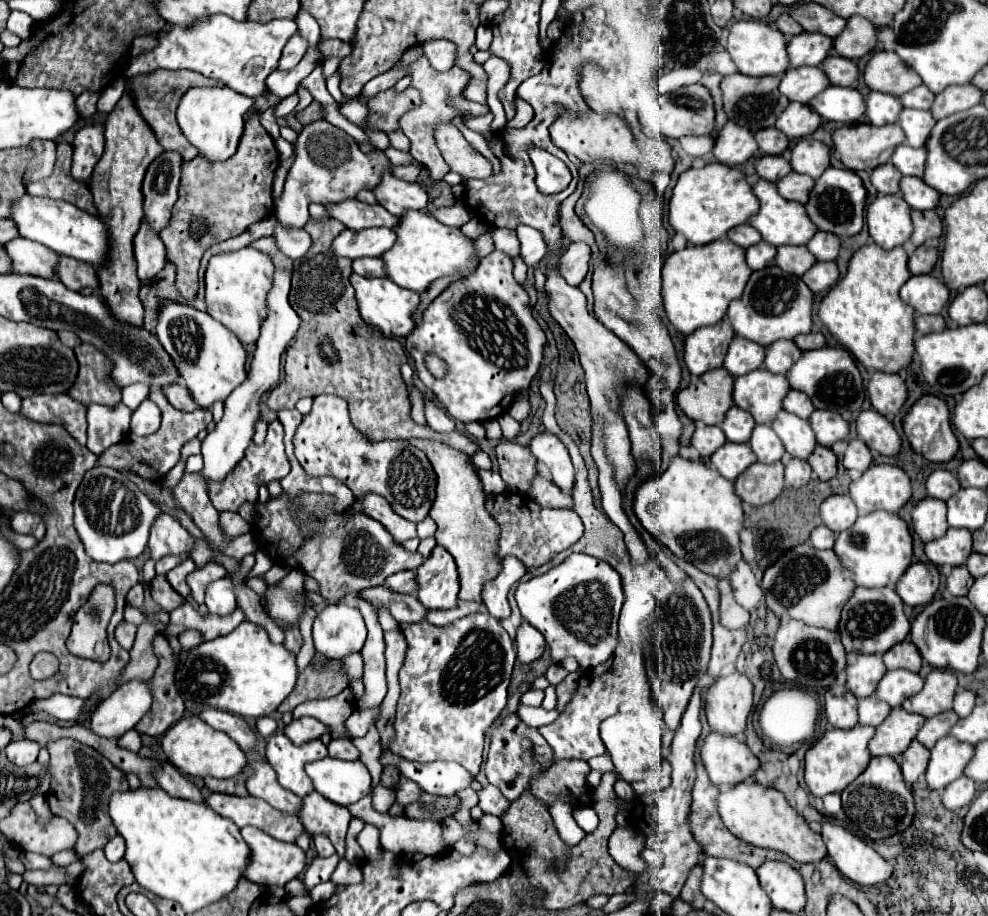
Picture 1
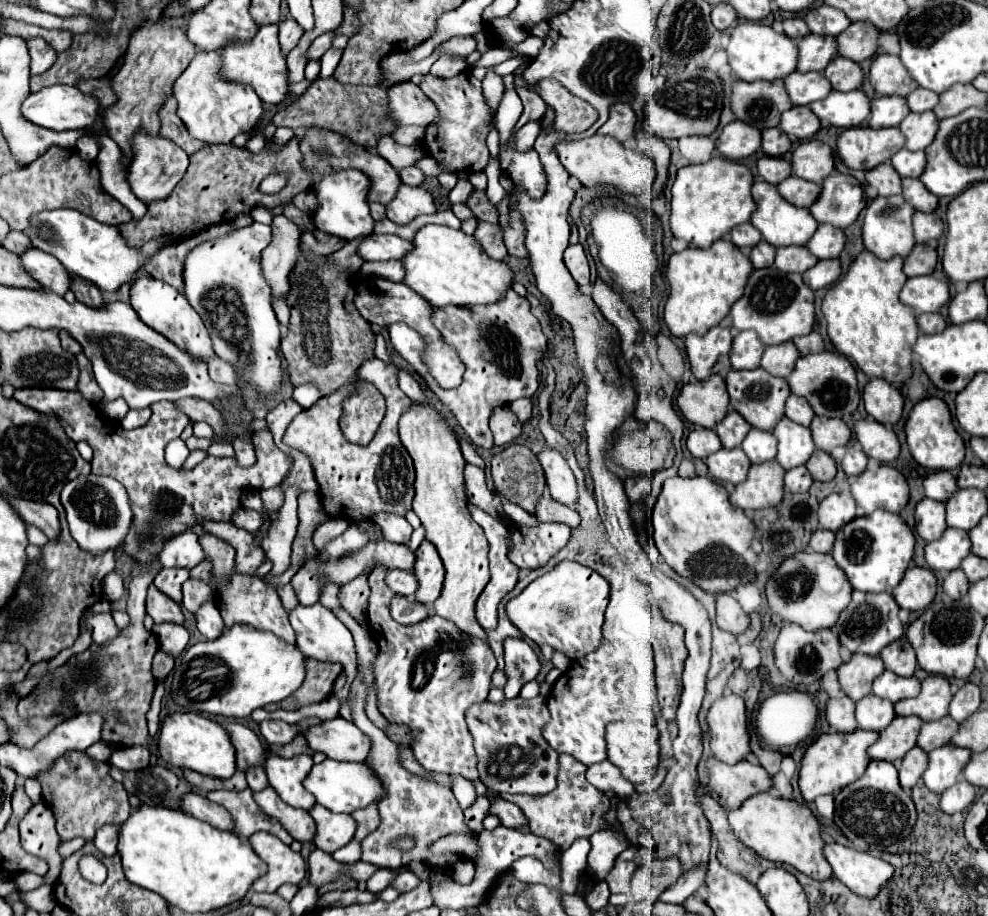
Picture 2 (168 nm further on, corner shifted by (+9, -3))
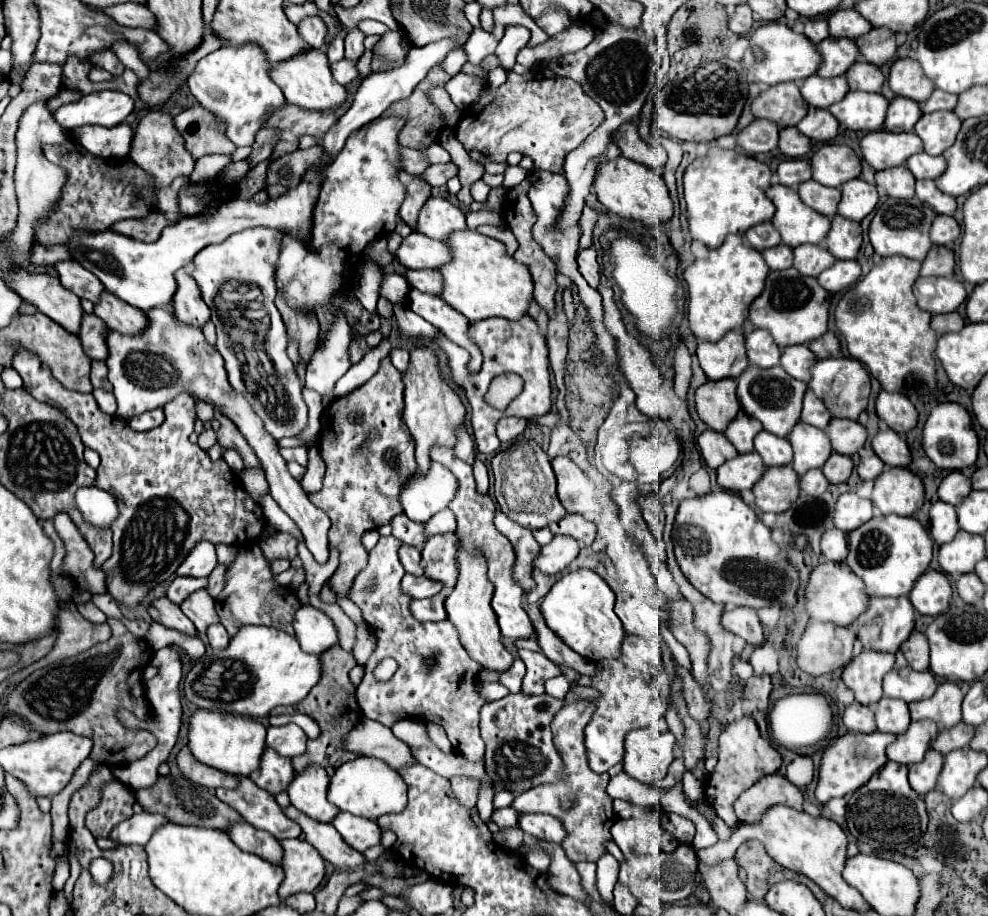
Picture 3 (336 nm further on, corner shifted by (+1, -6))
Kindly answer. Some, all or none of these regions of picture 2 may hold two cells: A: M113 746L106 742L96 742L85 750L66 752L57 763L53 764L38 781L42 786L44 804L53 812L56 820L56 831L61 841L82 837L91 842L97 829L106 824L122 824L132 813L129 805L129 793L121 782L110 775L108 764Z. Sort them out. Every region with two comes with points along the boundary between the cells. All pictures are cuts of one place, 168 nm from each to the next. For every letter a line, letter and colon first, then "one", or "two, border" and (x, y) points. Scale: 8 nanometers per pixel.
A: two, border (84, 753), (92, 759), (107, 761)

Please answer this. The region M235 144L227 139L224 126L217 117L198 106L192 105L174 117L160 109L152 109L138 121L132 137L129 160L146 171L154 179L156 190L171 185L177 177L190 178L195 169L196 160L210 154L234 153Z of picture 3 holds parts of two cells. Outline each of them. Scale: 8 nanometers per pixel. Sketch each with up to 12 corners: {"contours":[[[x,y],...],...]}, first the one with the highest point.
{"contours":[[[196,101],[173,123],[194,160],[236,149],[222,123]],[[160,109],[138,121],[128,157],[156,190],[190,178],[196,160]]]}

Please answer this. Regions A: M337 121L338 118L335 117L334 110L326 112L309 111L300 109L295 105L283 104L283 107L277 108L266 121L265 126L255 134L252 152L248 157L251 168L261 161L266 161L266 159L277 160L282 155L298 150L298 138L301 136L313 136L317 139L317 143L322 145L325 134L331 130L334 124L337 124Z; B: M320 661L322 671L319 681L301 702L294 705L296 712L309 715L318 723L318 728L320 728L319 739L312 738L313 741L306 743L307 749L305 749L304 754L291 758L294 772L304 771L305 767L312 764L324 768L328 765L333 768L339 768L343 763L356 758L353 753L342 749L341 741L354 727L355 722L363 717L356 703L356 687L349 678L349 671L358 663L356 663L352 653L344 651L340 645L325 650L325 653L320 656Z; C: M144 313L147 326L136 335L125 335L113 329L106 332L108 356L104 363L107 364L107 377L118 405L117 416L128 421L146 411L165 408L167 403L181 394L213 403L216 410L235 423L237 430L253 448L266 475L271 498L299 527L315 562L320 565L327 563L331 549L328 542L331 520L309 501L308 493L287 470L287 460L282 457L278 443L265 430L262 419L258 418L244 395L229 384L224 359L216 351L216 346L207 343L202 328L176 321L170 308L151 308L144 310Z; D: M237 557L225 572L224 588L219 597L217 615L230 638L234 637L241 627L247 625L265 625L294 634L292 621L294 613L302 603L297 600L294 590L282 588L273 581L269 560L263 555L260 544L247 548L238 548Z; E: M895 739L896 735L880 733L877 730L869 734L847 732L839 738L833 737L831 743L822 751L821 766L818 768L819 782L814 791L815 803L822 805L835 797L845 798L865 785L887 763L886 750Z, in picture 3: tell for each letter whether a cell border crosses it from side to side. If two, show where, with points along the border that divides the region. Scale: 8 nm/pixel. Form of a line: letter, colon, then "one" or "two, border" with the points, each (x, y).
A: two, border (263, 126), (276, 127), (280, 131), (280, 135), (270, 155), (271, 157)
B: one
C: one
D: one
E: one

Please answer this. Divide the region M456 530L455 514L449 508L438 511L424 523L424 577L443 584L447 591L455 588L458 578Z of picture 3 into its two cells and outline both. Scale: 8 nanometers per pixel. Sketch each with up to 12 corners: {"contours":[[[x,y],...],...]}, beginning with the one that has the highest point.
{"contours":[[[438,511],[424,523],[426,540],[443,533],[455,533],[455,514]],[[456,534],[430,537],[421,550],[424,577],[453,590]]]}

